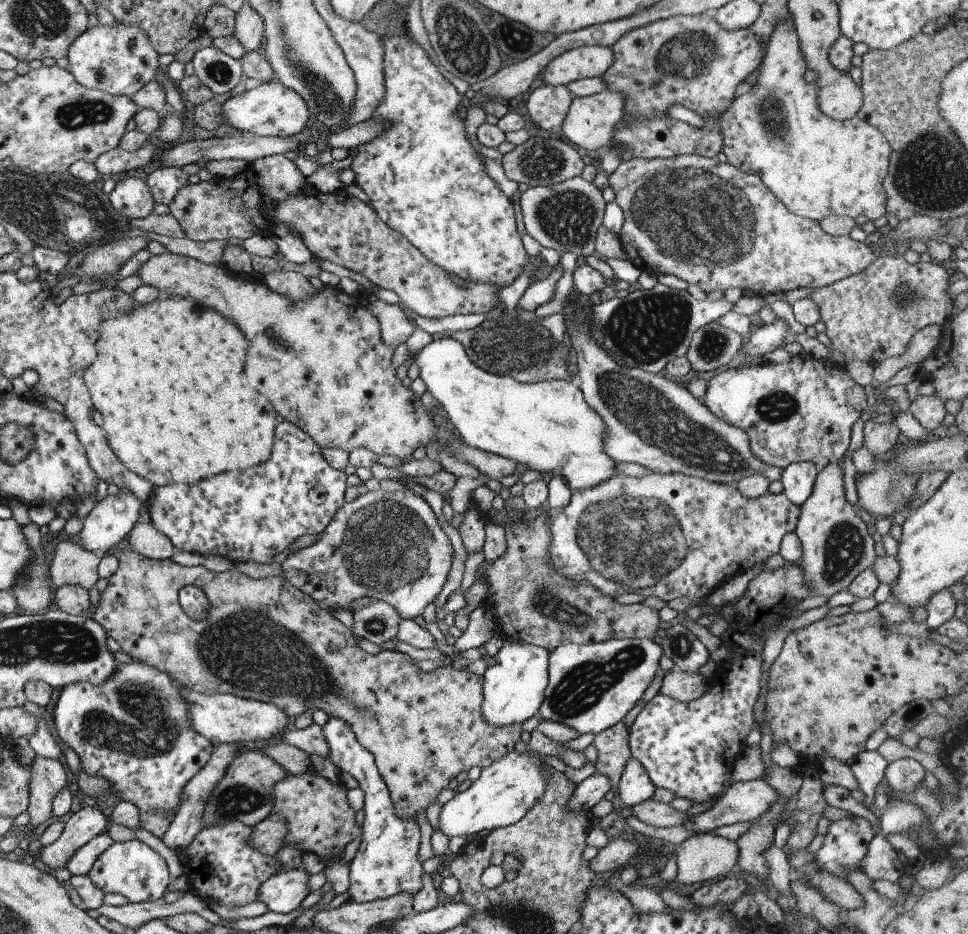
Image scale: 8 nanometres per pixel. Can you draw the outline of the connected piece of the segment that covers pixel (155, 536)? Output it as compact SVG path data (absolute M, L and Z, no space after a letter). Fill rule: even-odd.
M148 520L138 521L128 533L127 542L130 548L145 558L151 558L151 560L171 559L172 554L175 553L170 540L157 532Z

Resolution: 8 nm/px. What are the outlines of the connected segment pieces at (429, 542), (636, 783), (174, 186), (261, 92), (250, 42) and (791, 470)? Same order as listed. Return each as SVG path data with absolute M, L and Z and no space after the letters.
M382 489L367 491L364 494L360 494L351 502L343 503L337 512L333 515L333 518L329 521L329 524L325 527L323 532L319 533L319 536L315 538L315 542L308 547L297 550L294 554L289 556L283 555L280 558L281 570L283 570L283 578L289 581L289 584L297 587L301 592L304 592L307 596L310 596L322 609L327 611L337 610L337 608L350 609L351 602L359 600L359 598L373 598L382 599L383 601L393 603L399 618L412 619L415 616L421 615L423 608L432 602L433 599L439 594L445 580L447 580L447 574L449 574L449 566L451 556L453 556L453 548L449 538L445 535L445 532L441 530L441 526L437 524L437 518L431 510L431 507L414 491L407 490L393 490L393 492L385 492Z
M630 757L622 770L617 784L619 802L631 807L650 799L653 796L654 786L645 768L641 767L633 757Z
M159 167L148 174L147 188L157 204L171 204L177 190L188 184L188 175L179 167Z
M279 81L261 83L241 96L233 96L221 106L221 118L227 126L260 137L291 137L303 132L312 122L305 100L299 93L285 88Z
M246 2L235 13L234 31L232 35L243 46L244 52L253 52L261 44L263 20L261 16Z
M809 461L793 462L782 469L780 481L782 493L797 506L809 498L817 471Z

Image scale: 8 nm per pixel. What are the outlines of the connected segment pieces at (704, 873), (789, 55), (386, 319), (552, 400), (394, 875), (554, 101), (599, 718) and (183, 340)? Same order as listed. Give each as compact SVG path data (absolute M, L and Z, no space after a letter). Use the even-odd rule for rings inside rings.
M713 833L693 835L675 846L677 882L693 886L721 878L736 868L738 852L733 840Z
M786 11L785 14L787 14L787 20L777 22L775 28L773 28L773 32L771 32L771 36L769 36L769 40L767 40L762 64L756 72L756 77L752 85L738 92L727 110L719 116L719 130L721 130L722 142L720 152L724 154L726 162L730 165L741 169L743 172L757 175L759 180L765 185L765 188L769 189L769 192L783 204L783 208L785 208L787 212L792 212L795 216L817 222L831 215L849 216L852 218L861 215L865 216L867 220L875 220L886 213L886 194L883 190L882 182L888 169L888 158L890 155L889 143L876 128L873 128L869 123L858 119L856 116L840 121L825 116L823 112L819 110L819 104L817 104L817 86L815 86L814 81L805 82L803 80L803 74L805 70L807 70L807 64L805 64L803 54L801 54L801 50L799 50L799 42L797 42L797 34L795 28L793 28L791 14L789 14L788 11Z
M369 294L367 309L377 318L378 332L385 346L403 344L417 329L406 318L399 303L390 305Z
M449 337L432 340L427 343L417 351L414 362L415 366L417 366L417 372L419 372L417 376L425 382L427 392L429 392L436 402L439 402L441 407L449 414L455 432L461 436L461 440L463 440L467 446L501 456L501 458L511 460L513 464L521 464L527 468L527 470L533 470L540 473L546 481L549 477L559 476L563 484L569 488L571 494L573 494L573 492L587 490L587 488L593 488L593 486L597 486L597 484L609 480L609 478L615 474L617 462L613 462L613 460L605 454L605 424L601 422L601 416L597 416L597 412L593 412L593 408L589 408L589 404L583 400L581 390L579 390L579 387L573 381L550 380L547 382L519 383L509 376L499 376L485 372L484 370L477 368L477 366L467 358L464 348L459 342Z
M337 716L328 717L322 728L329 748L329 759L339 772L347 772L357 781L364 796L361 842L348 866L349 898L353 903L365 903L389 898L399 892L415 894L421 888L421 874L424 872L417 856L419 826L411 818L399 818L395 814L387 785L381 780L375 766L375 758L357 742L349 724Z
M539 86L526 102L527 113L532 122L541 129L562 136L561 124L568 112L572 94L565 86Z
M609 639L588 645L564 644L548 652L548 681L538 714L579 734L597 734L617 724L641 699L662 655L657 639Z
M158 296L155 300L133 306L131 312L119 314L117 318L101 319L99 338L95 340L95 360L83 371L83 382L91 398L91 406L103 420L100 426L105 432L106 443L109 444L113 456L125 465L131 472L150 482L152 486L165 486L165 484L195 484L197 480L205 480L209 476L221 472L245 470L261 464L271 452L273 432L275 432L275 412L273 406L265 396L255 392L248 385L245 375L246 354L249 344L241 336L241 332L226 318L217 314L211 308L197 304L192 298Z

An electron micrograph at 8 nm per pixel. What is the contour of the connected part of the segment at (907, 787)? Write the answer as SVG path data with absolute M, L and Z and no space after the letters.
M900 758L887 764L884 780L893 792L911 794L923 782L925 769L913 758Z

